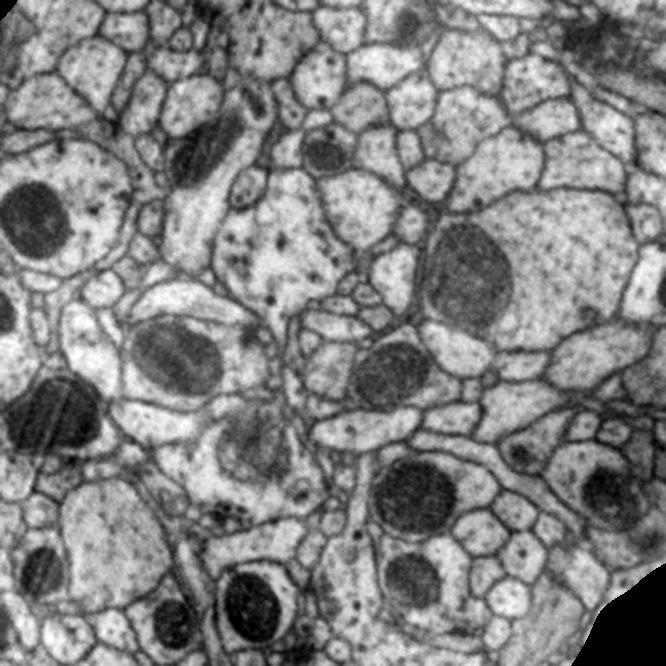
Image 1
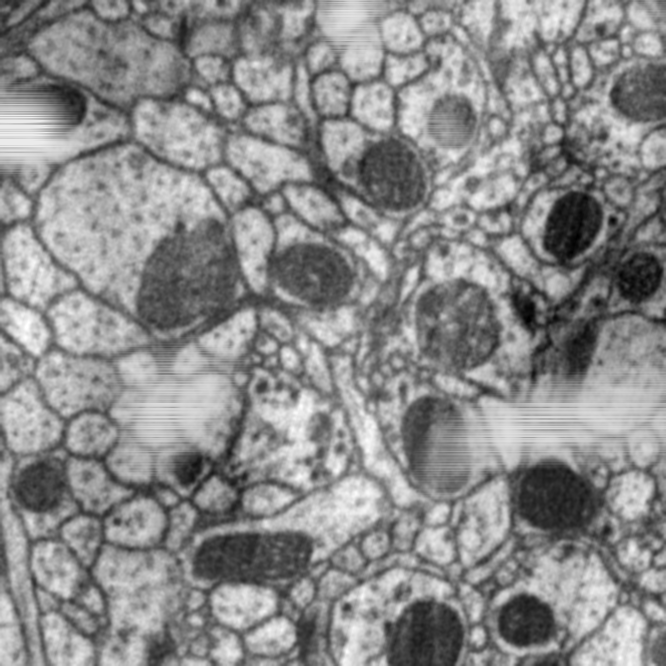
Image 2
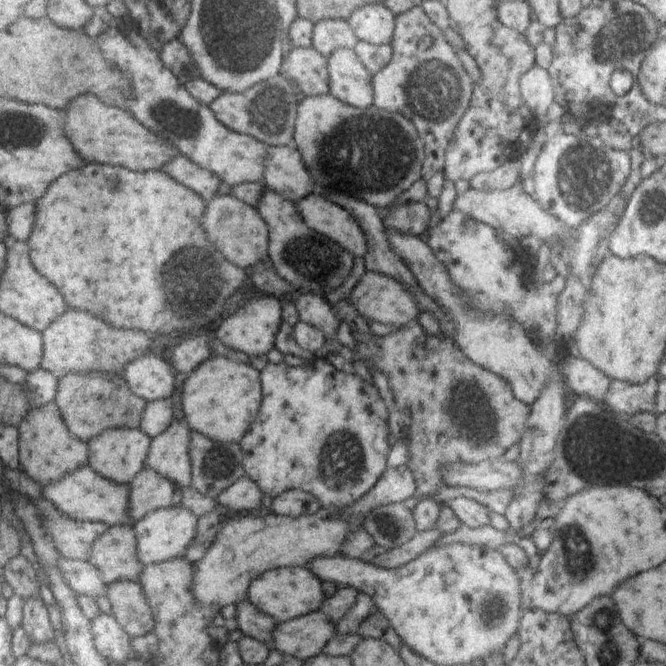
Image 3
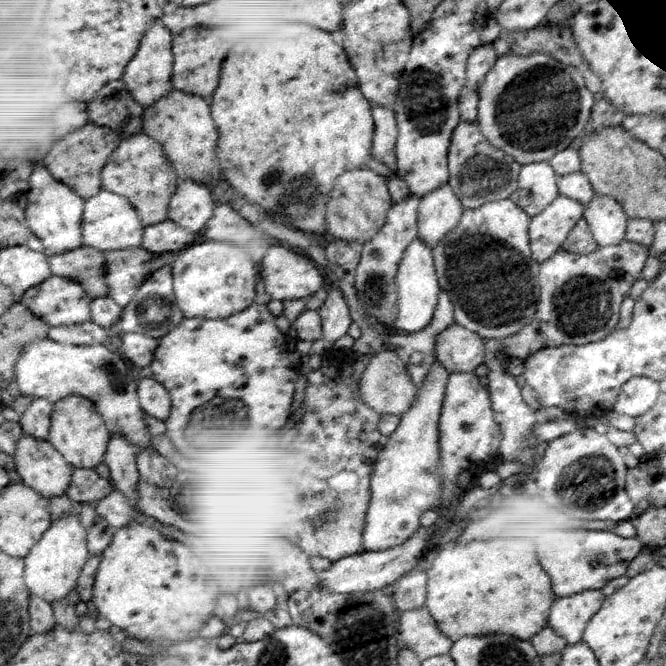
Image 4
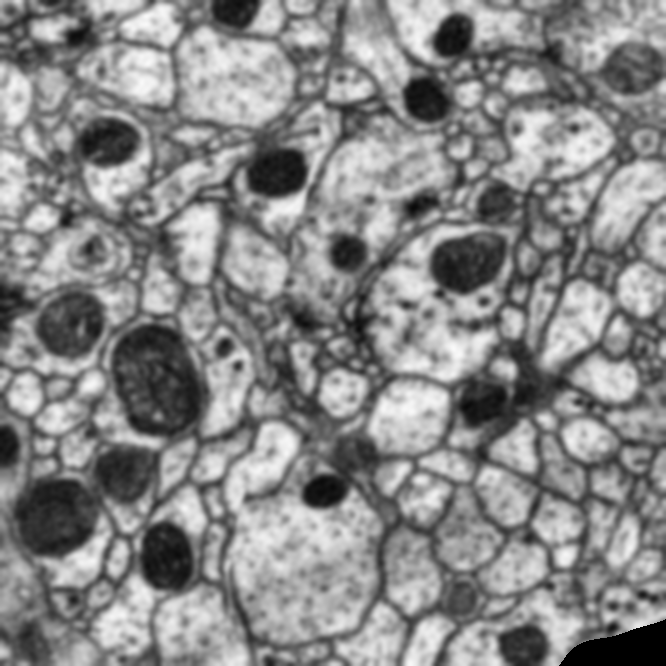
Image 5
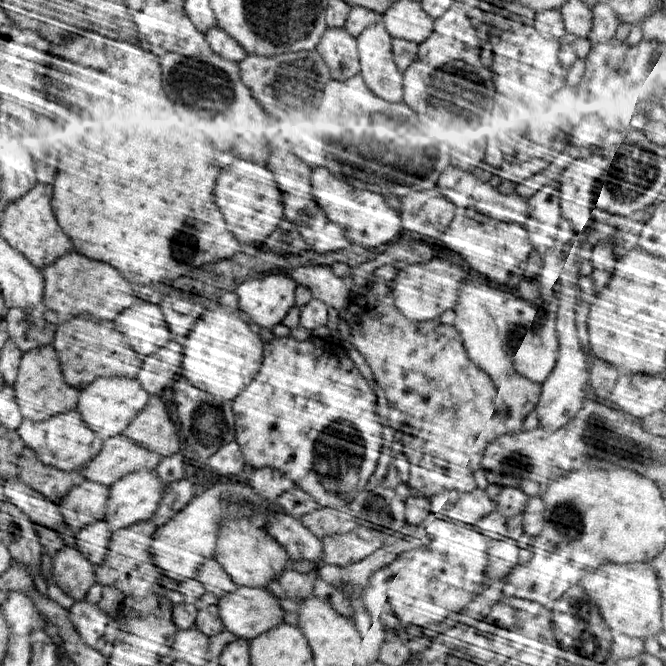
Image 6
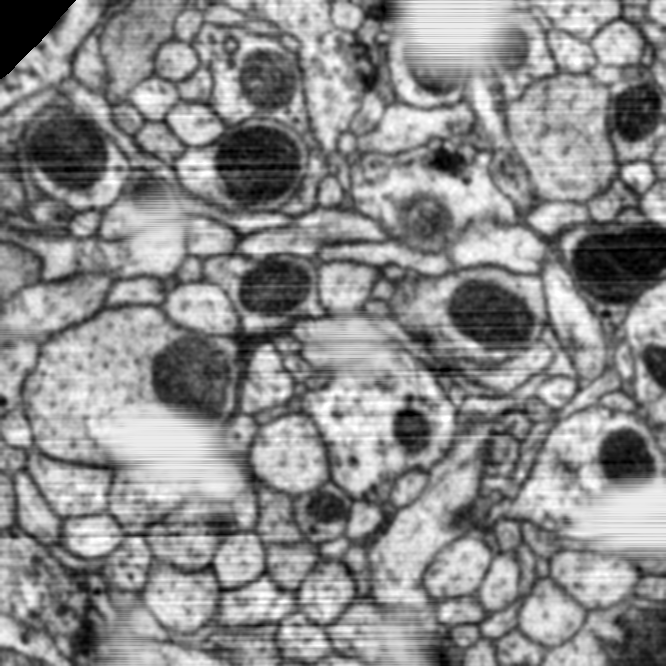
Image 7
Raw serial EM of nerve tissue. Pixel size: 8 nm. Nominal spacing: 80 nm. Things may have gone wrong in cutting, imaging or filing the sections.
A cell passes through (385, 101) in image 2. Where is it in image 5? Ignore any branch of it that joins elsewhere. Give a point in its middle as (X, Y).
(59, 416)

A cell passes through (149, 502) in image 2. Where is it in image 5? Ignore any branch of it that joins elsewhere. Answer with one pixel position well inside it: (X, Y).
(588, 438)

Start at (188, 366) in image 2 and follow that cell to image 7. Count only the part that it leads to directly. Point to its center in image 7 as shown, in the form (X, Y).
(241, 431)

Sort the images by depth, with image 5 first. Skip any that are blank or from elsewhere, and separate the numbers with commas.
5, 6, 4, 3, 7, 1, 2

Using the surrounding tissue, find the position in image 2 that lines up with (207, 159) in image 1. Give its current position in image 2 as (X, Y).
(267, 550)

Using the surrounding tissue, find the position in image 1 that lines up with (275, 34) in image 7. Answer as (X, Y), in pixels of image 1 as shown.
(409, 627)

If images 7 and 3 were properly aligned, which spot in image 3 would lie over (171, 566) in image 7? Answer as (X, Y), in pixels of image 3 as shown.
(63, 419)

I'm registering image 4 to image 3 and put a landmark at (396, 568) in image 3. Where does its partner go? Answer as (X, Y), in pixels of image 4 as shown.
(153, 522)

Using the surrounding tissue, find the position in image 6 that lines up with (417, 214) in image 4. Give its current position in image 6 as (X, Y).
(297, 161)

